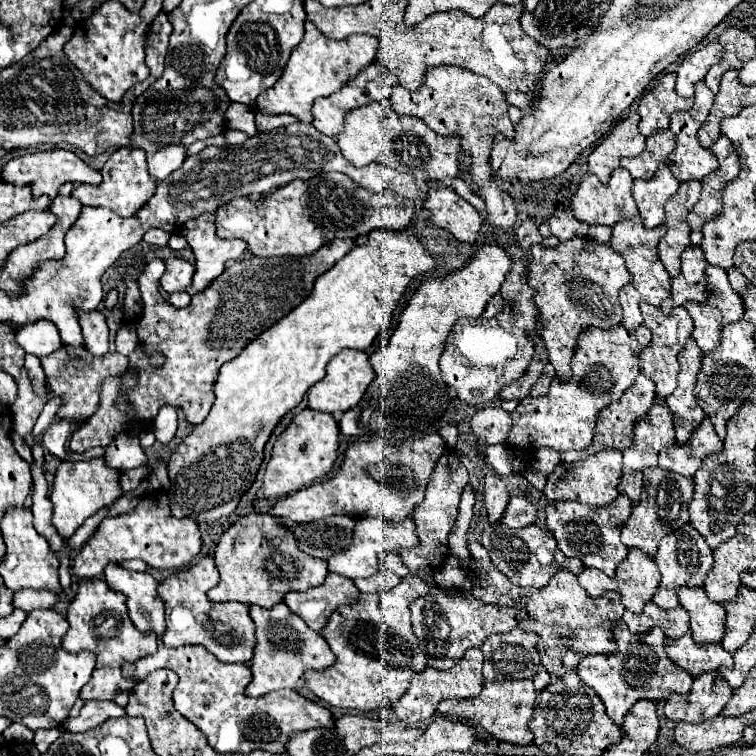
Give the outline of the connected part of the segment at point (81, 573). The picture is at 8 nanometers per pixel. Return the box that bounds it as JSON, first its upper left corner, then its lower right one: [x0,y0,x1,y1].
[72,492,202,578]

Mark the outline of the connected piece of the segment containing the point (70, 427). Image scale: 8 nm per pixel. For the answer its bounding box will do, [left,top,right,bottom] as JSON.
[44,420,80,458]

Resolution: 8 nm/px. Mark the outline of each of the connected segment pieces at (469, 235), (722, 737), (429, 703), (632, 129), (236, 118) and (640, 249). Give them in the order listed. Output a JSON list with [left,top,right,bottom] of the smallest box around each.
[[424,182,482,244],[674,718,744,754],[392,648,484,726],[588,112,646,184],[226,102,258,136],[610,216,670,332]]

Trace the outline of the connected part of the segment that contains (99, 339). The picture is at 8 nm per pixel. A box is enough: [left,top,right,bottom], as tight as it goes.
[78,310,108,356]

